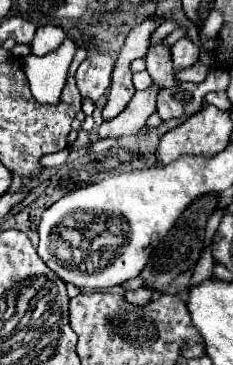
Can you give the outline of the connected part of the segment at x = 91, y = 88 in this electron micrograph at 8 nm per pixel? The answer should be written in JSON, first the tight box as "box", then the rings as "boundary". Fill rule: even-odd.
{"box":[75,52,113,102],"boundary":[[[89,52],[89,56],[79,64],[75,72],[77,88],[83,98],[97,102],[111,84],[113,60],[99,52]]]}

